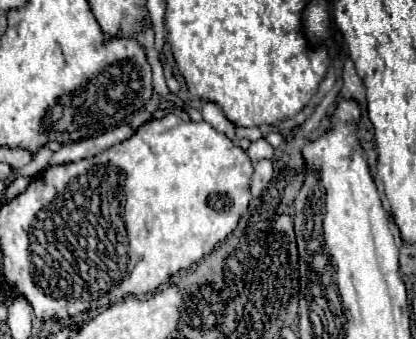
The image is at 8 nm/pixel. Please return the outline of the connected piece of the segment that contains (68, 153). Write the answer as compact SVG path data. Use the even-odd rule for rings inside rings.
M119 125L95 139L83 139L83 141L75 141L75 143L67 143L63 145L57 153L53 153L51 165L63 165L63 163L71 163L71 161L79 161L79 159L87 159L93 157L121 141L125 141L127 137L133 135L133 129L129 125Z

